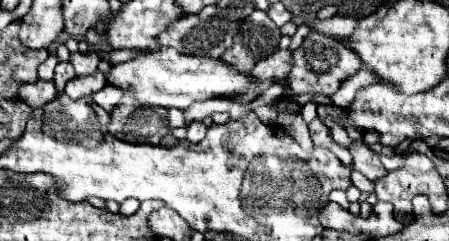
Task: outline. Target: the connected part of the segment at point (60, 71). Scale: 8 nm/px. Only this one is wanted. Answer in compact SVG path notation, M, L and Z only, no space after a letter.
M59 62L57 68L55 68L55 78L53 78L53 82L55 82L55 86L57 86L57 98L63 94L65 84L67 84L71 78L75 78L73 66L71 66L69 62Z

